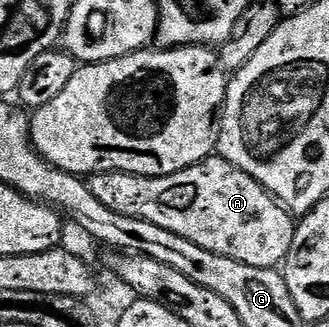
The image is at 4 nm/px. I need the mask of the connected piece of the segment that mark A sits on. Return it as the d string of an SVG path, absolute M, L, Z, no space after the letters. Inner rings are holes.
M213 154L198 162L195 171L212 171L212 184L203 184L189 170L169 176L135 176L125 172L98 172L87 177L88 189L102 202L123 216L141 216L162 230L174 230L178 238L190 238L194 246L246 262L246 266L279 269L294 243L297 221L275 196L238 166Z

